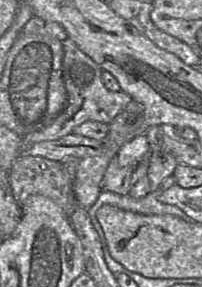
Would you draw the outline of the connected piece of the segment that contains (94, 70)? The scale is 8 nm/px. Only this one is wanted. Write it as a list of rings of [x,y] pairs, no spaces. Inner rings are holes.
[[[67,37],[63,41],[63,51],[62,79],[67,93],[67,104],[47,126],[23,136],[22,149],[38,142],[57,140],[72,134],[74,128],[87,121],[109,125],[131,100],[131,97],[123,91],[112,92],[104,86],[101,67],[80,50],[71,38]]]

